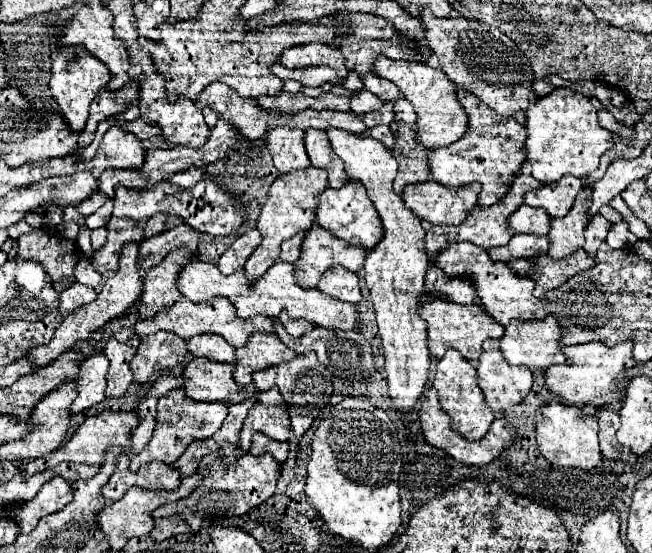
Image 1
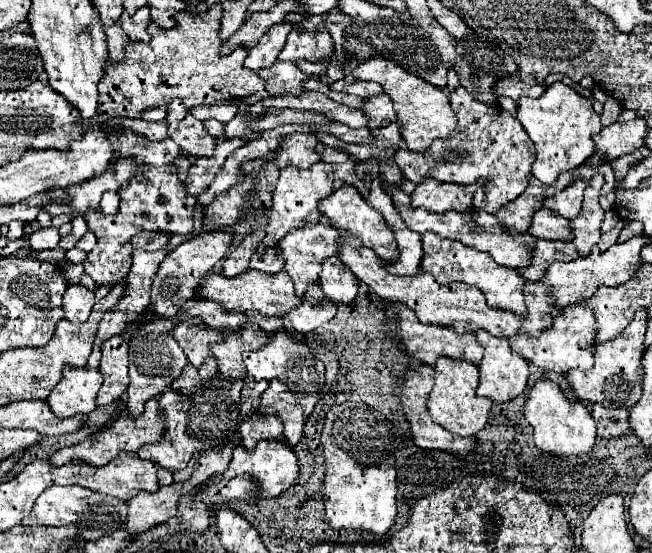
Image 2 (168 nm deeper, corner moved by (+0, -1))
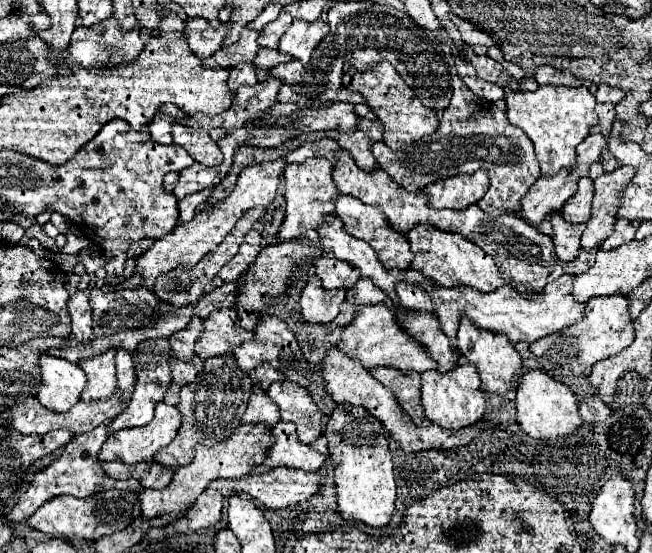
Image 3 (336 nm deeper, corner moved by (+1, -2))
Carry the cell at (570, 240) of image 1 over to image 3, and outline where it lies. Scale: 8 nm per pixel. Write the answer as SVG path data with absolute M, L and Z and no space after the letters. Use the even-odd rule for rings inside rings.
M621 166L619 170L601 174L595 180L593 212L591 212L591 220L587 222L587 230L581 236L583 250L591 250L601 240L611 236L619 210L619 194L623 194L623 186L627 186L627 182L633 176L635 170L631 166Z

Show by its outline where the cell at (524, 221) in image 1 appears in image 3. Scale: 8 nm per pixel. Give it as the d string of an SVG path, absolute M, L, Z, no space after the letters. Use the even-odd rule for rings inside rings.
M559 214L551 216L553 224L553 242L555 242L555 252L559 260L571 262L577 258L581 250L581 234L587 228L585 224L567 224Z

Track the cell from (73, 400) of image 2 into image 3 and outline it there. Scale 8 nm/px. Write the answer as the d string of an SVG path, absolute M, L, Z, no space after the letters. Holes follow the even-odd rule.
M41 354L39 370L41 384L35 392L35 398L45 408L55 412L67 412L75 402L79 402L79 396L87 384L87 376L77 364L49 354Z

